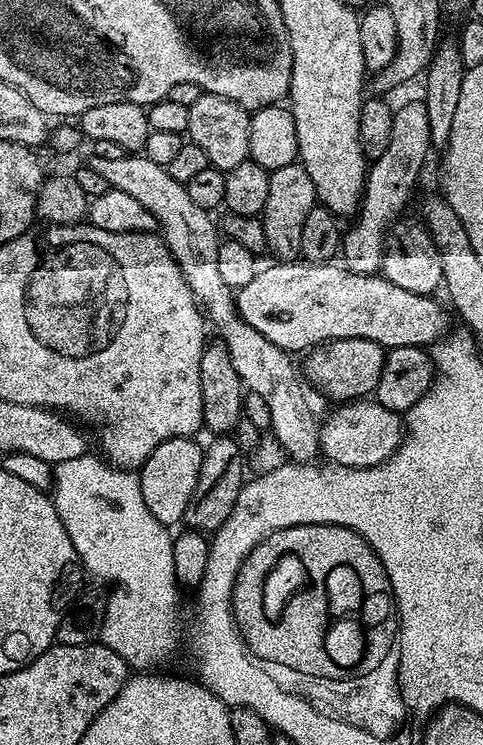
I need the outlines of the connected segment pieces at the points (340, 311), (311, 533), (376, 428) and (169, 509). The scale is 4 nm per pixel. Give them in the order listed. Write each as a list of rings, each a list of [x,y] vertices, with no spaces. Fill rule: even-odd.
[[[272,262],[268,269],[257,271],[254,282],[242,286],[236,292],[236,308],[240,316],[258,334],[262,334],[274,346],[289,354],[307,353],[309,350],[328,343],[330,340],[366,338],[378,342],[387,350],[398,346],[424,348],[443,340],[448,328],[448,316],[442,305],[432,296],[410,294],[402,286],[384,279],[383,275],[367,276],[354,274],[349,268],[336,262],[310,264],[307,262]]]
[[[303,524],[302,526],[290,526],[278,530],[274,534],[270,534],[262,542],[258,542],[258,546],[254,546],[254,550],[250,550],[250,554],[242,562],[242,566],[236,575],[236,581],[233,588],[236,590],[235,608],[236,616],[248,626],[256,626],[258,624],[258,608],[260,608],[260,594],[262,594],[262,578],[268,570],[268,562],[274,558],[274,554],[280,554],[284,550],[296,550],[300,554],[334,554],[336,562],[350,562],[358,568],[362,582],[374,582],[374,601],[381,601],[386,606],[384,610],[384,618],[391,604],[386,602],[394,602],[391,596],[391,588],[389,586],[389,578],[386,570],[382,566],[382,562],[378,558],[376,551],[368,545],[364,536],[359,536],[354,530],[350,530],[346,526],[338,526],[337,524]],[[352,554],[360,556],[360,558],[352,558]],[[373,554],[373,556],[368,556]]]
[[[361,398],[341,403],[328,417],[323,417],[320,429],[319,455],[327,463],[341,468],[373,468],[386,462],[400,448],[406,431],[401,413],[386,410],[375,398]]]
[[[191,436],[170,438],[146,458],[146,462],[139,468],[138,475],[142,486],[142,499],[146,501],[146,510],[158,518],[165,526],[180,524],[186,510],[192,505],[192,495],[198,486],[198,476],[202,470],[204,448],[196,445],[197,441]]]

